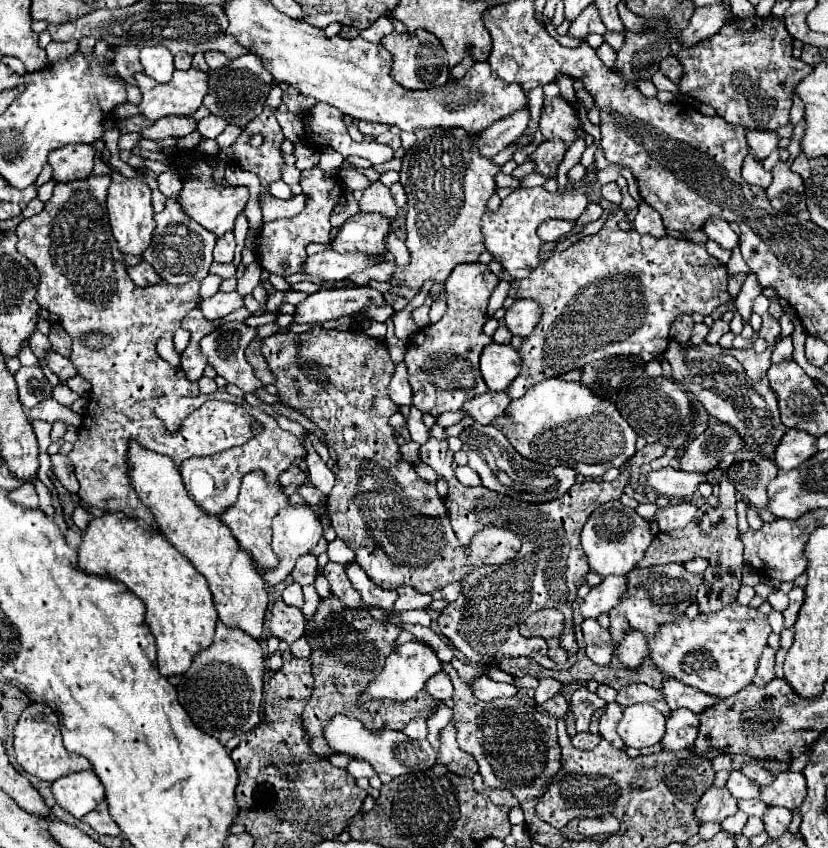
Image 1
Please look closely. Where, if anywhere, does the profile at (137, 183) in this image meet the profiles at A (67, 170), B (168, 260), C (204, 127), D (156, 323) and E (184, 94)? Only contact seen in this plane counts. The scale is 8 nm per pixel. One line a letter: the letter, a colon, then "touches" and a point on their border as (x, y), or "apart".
A: apart
B: touches (152, 233)
C: apart
D: touches (109, 222)
E: apart

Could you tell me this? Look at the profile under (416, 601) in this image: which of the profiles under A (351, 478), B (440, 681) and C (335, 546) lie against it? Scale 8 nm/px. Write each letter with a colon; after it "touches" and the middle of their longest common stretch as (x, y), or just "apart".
A: touches (413, 588)
B: apart
C: apart

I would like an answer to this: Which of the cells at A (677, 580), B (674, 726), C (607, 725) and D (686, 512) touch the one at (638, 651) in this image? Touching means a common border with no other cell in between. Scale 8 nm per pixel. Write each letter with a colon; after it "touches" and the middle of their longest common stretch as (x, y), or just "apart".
A: touches (629, 630)
B: apart
C: apart
D: apart

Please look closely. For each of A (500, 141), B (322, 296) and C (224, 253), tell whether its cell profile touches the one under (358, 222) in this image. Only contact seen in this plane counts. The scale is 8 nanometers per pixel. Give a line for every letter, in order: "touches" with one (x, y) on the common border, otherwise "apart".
A: apart
B: apart
C: apart

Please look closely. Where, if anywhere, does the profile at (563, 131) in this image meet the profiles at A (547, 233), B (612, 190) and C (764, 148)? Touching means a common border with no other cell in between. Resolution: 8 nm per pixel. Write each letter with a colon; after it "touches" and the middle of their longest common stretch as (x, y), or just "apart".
A: apart
B: apart
C: apart

